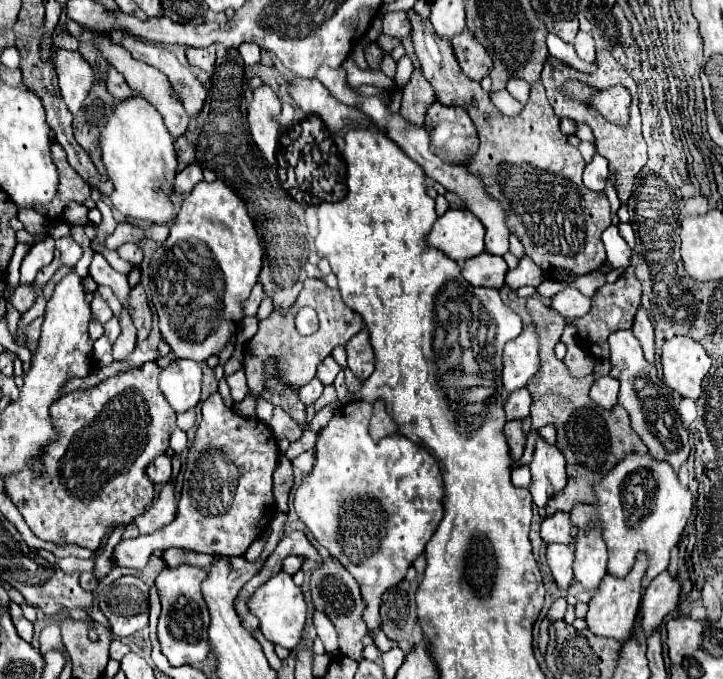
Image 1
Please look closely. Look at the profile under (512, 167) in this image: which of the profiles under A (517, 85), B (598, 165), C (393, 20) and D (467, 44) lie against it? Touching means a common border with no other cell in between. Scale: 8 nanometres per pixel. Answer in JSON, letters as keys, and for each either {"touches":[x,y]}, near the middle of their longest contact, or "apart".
{"A":{"touches":[529,94]},"B":{"touches":[586,186]},"C":{"touches":[409,22]},"D":{"touches":[460,66]}}

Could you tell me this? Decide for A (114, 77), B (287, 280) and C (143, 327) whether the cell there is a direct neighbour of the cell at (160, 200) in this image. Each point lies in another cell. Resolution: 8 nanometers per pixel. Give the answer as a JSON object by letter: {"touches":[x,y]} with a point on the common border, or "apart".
{"A":{"touches":[124,98]},"B":{"touches":[175,154]},"C":"apart"}

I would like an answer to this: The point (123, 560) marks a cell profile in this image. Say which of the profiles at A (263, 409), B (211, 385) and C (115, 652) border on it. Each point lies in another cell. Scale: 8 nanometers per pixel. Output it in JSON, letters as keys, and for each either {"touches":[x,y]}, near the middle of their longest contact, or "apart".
{"A":{"touches":[261,420]},"B":{"touches":[209,395]},"C":"apart"}

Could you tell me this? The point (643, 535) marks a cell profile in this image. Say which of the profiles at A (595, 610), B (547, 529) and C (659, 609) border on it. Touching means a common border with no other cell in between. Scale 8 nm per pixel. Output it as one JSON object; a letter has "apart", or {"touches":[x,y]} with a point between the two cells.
{"A":{"touches":[632,568]},"B":{"touches":[569,518]},"C":{"touches":[651,581]}}

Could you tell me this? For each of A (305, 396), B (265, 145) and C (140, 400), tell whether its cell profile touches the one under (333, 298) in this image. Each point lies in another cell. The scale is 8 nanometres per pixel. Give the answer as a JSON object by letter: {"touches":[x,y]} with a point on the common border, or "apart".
{"A":{"touches":[305,383]},"B":"apart","C":"apart"}

